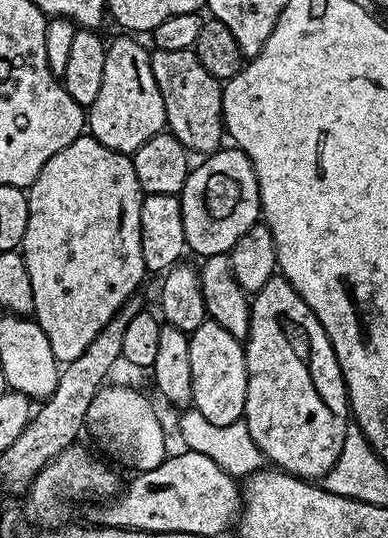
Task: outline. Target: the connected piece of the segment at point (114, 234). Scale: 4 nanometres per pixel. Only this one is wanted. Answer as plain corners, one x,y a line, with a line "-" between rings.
91,136
75,138
62,152
54,152
50,160
38,172
38,176
27,187
28,207
30,216
26,220
26,236
22,243
22,253
26,260
26,269
30,272
30,284
34,284
34,321
46,332
46,340
50,340
50,348
54,348
56,361
67,364
82,356
89,348
90,342
98,336
102,328
119,311
129,297
135,295
140,289
140,281
146,277
144,261
142,260
142,240
140,239
140,200
142,191
138,184
138,176
134,176
134,164
131,157
126,154
119,154
106,144
102,144

